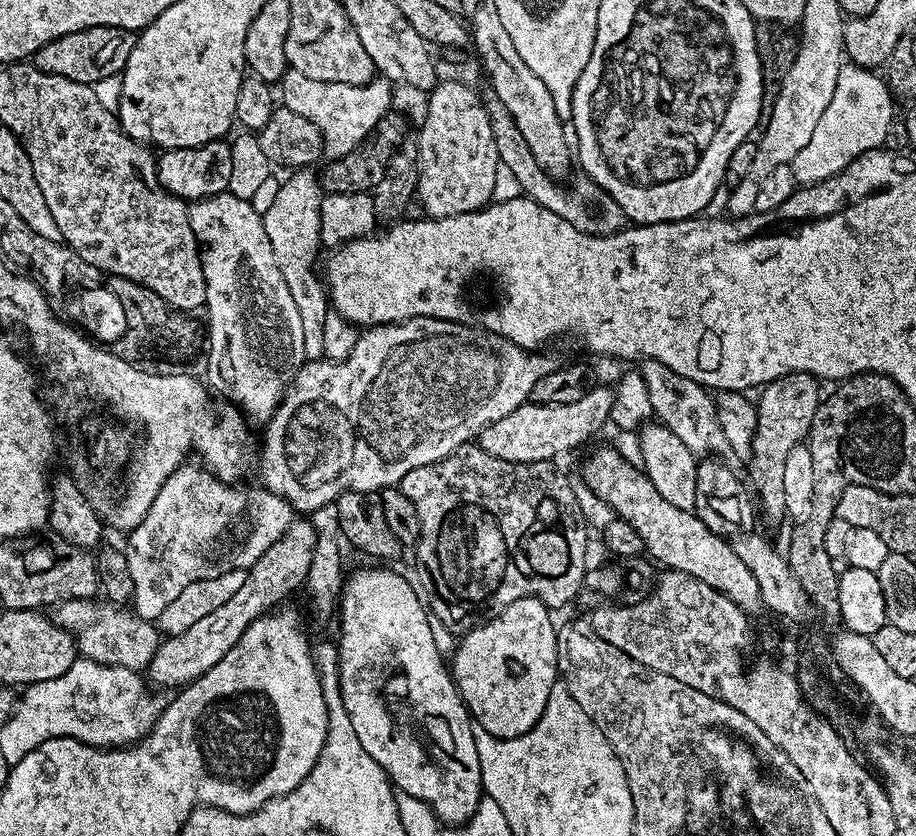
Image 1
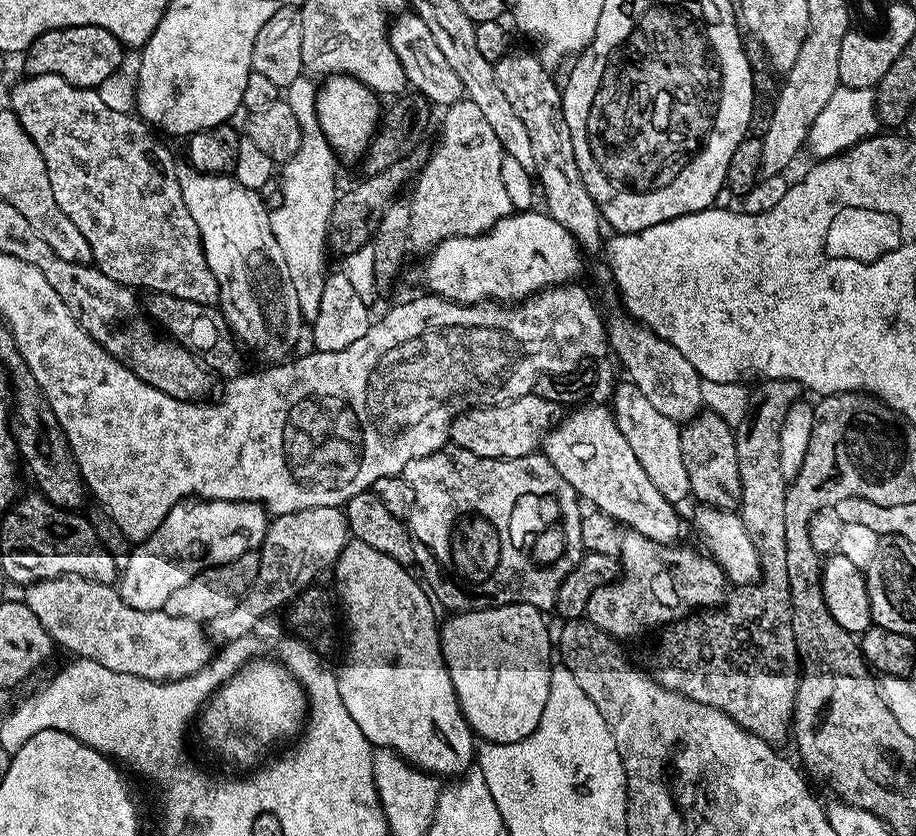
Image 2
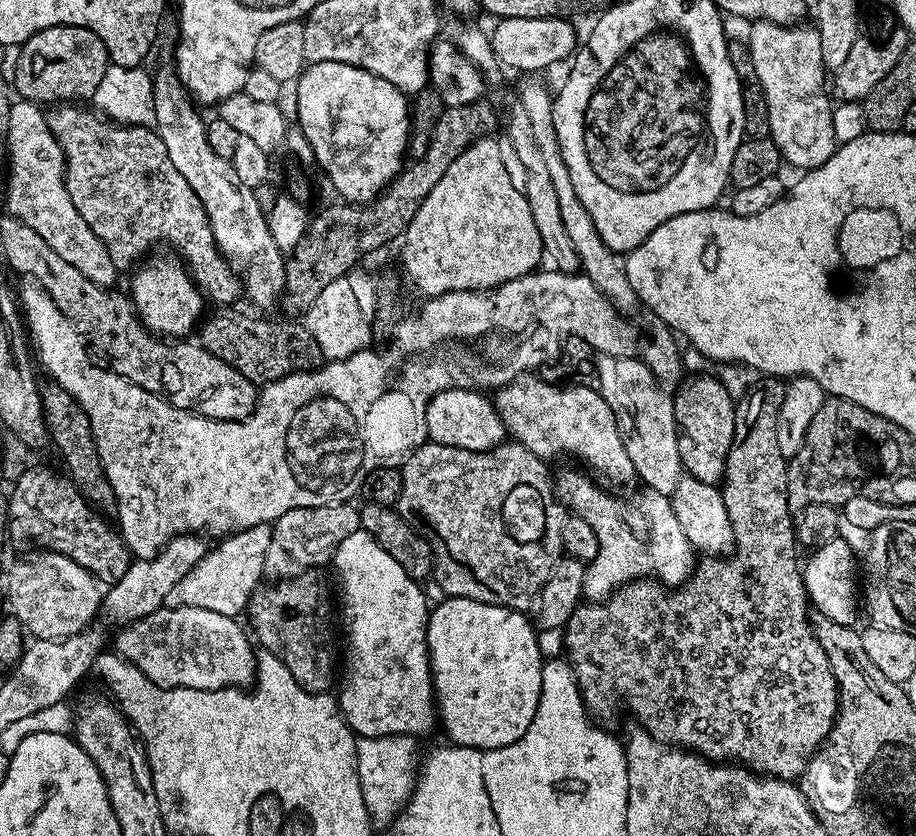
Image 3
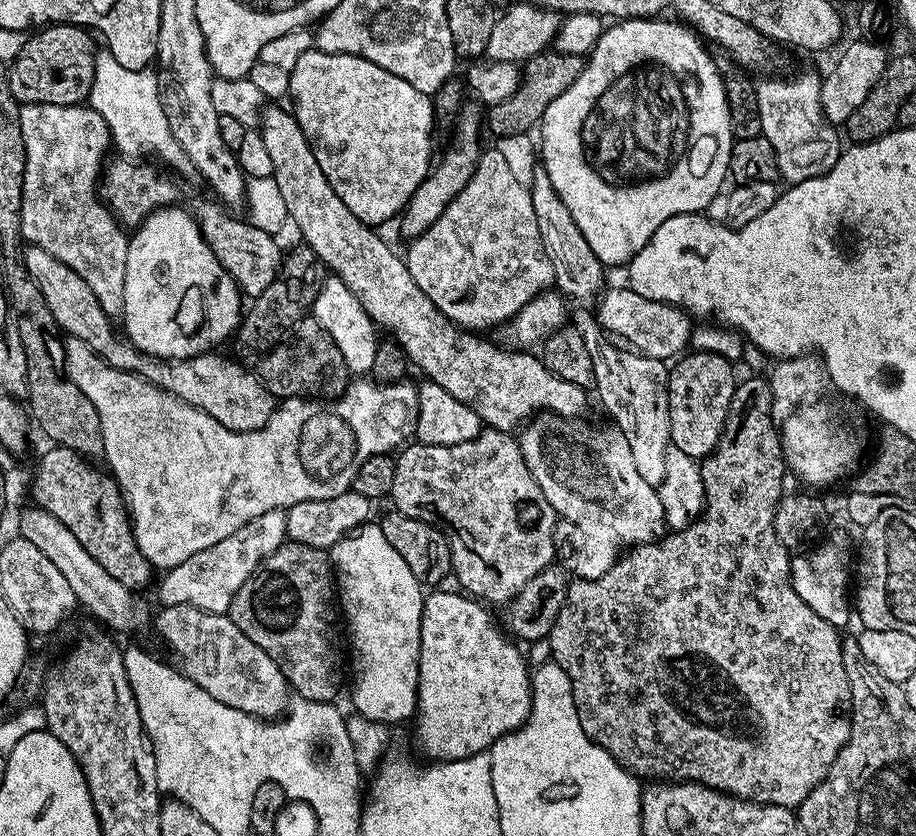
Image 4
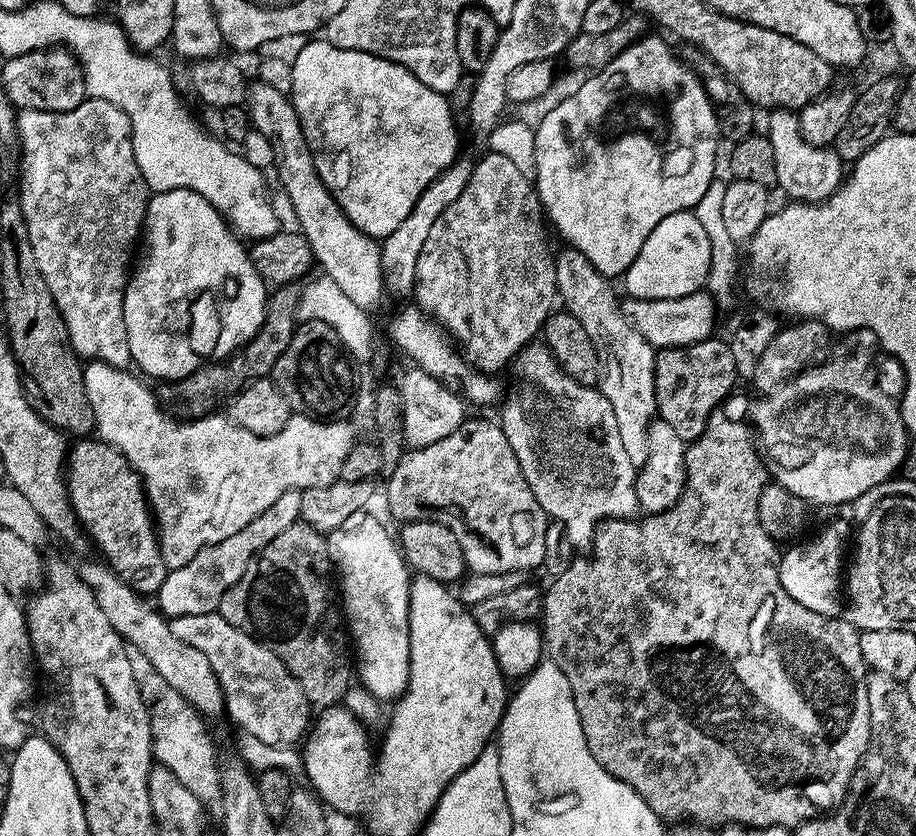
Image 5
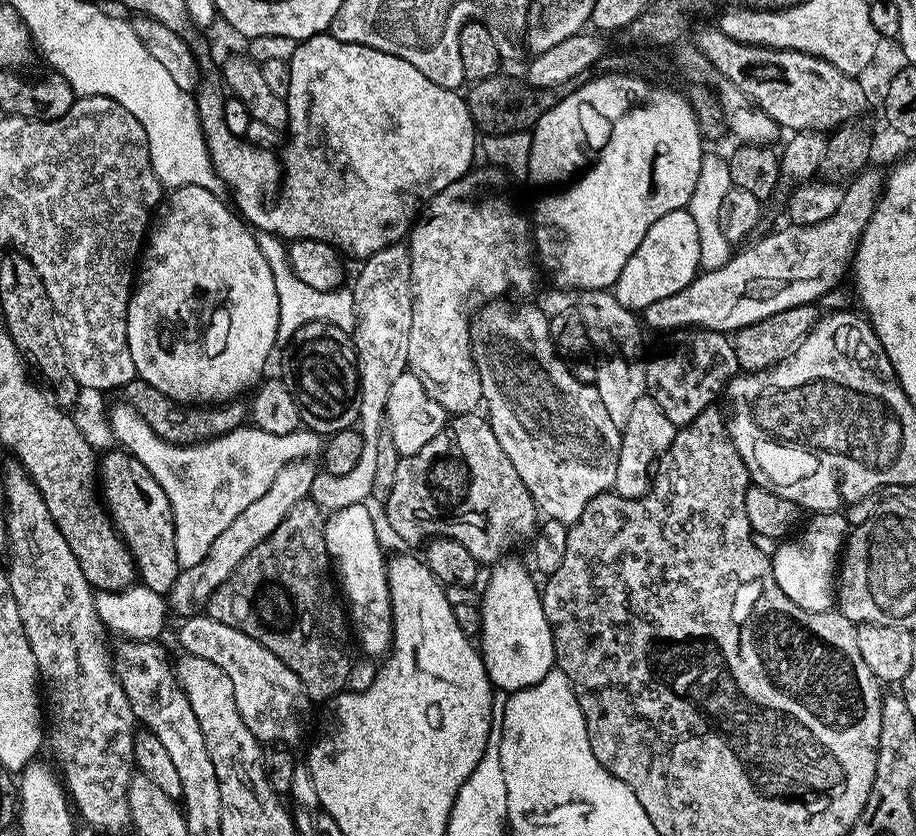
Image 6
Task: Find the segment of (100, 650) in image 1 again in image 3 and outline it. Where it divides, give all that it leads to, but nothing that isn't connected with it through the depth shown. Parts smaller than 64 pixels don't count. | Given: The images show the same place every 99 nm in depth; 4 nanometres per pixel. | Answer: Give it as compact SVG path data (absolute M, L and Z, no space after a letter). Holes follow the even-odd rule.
M32 550L24 555L28 554L8 568L11 615L29 637L38 640L65 640L83 632L102 608L102 588L96 577L78 566L78 562L57 552ZM198 606L162 607L154 614L146 614L146 618L123 625L116 636L114 652L121 660L128 660L138 666L138 670L142 670L142 674L146 674L146 678L150 678L150 682L160 688L247 689L256 678L257 653L252 648L253 641L249 633L240 629L240 622L239 619L226 614L214 614L214 610L198 610Z

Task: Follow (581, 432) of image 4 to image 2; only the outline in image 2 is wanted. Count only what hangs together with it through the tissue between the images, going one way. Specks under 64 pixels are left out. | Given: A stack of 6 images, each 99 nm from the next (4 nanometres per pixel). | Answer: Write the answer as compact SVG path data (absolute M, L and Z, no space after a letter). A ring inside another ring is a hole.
M625 531L618 557L622 575L594 590L590 602L586 602L584 616L607 636L625 642L651 628L663 629L697 610L712 610L723 604L726 599L724 571L707 555L699 556L692 548L680 547L659 544L637 532Z

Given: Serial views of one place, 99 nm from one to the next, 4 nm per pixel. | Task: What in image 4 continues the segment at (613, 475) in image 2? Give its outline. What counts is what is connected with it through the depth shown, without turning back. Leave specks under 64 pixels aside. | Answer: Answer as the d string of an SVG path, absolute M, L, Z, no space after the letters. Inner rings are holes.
M269 103L262 111L260 111L260 122L258 125L258 131L262 142L266 142L266 150L270 154L270 162L274 165L272 175L278 182L278 190L282 193L282 198L286 202L286 210L288 211L288 219L296 228L300 231L300 236L303 243L310 250L314 250L314 254L318 257L322 263L324 263L325 269L329 273L333 272L333 277L336 280L346 282L346 286L354 294L354 298L358 298L358 302L362 302L362 310L366 310L366 314L371 318L373 324L377 329L386 331L390 334L391 339L395 340L397 344L402 346L402 350L408 355L409 365L413 369L420 371L424 378L427 378L431 383L442 386L442 390L446 390L446 394L452 395L453 398L458 398L458 402L466 402L466 406L470 406L470 410L474 410L474 414L478 414L481 425L489 428L496 428L500 432L506 432L509 434L515 433L517 429L528 423L533 416L537 414L543 414L546 412L552 412L556 416L571 416L573 418L580 418L585 415L584 411L588 408L588 396L583 392L583 387L580 384L570 382L566 378L561 376L555 376L552 373L551 367L547 363L544 364L538 357L532 356L531 351L528 350L509 350L499 343L493 342L491 344L488 340L483 340L483 335L477 334L472 330L461 330L457 325L452 323L450 318L446 318L446 314L442 314L442 310L438 310L434 306L434 302L430 302L430 298L426 298L426 294L422 294L422 290L418 290L418 282L414 282L414 278L410 274L405 257L400 256L379 236L377 229L370 224L363 224L354 214L350 214L350 210L346 210L346 202L342 202L342 198L338 198L338 194L334 190L334 186L330 186L330 182L326 182L326 174L322 174L322 166L318 166L318 158L314 158L314 150L310 150L310 146L306 142L306 134L302 134L302 126L298 126L295 115L287 107L281 106L279 103Z

